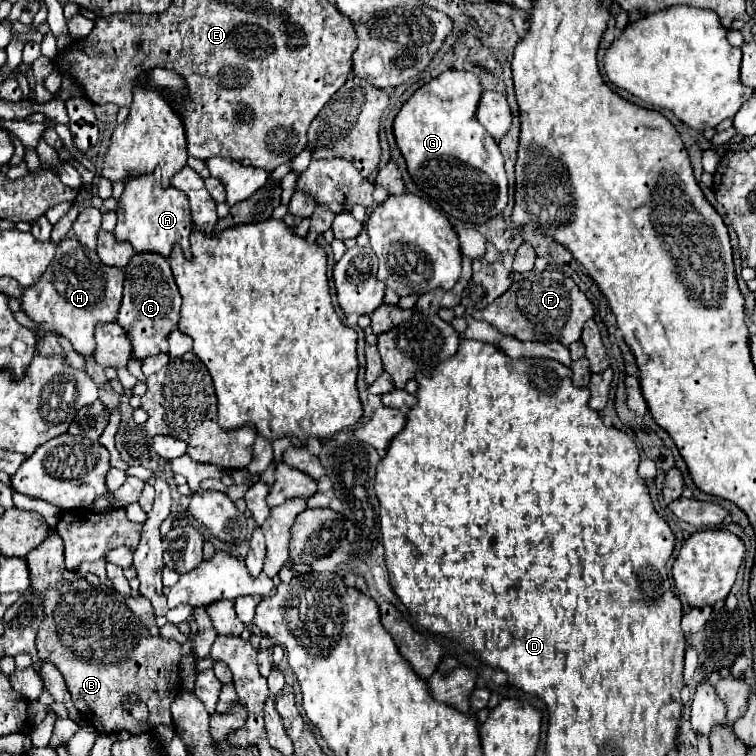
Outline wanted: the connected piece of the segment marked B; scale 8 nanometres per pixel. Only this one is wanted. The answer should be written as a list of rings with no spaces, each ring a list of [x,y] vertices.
[[[58,534],[48,536],[38,548],[34,548],[28,556],[28,570],[30,570],[30,588],[34,594],[42,596],[42,610],[46,612],[42,620],[42,628],[36,636],[38,656],[42,660],[52,662],[64,676],[70,696],[80,710],[80,716],[94,726],[100,734],[112,734],[120,730],[128,730],[130,734],[148,732],[148,724],[136,722],[130,712],[122,708],[122,698],[128,694],[136,694],[150,710],[152,724],[170,724],[170,704],[178,696],[182,688],[180,680],[180,644],[174,640],[164,640],[158,634],[156,616],[152,612],[150,600],[144,596],[120,596],[114,588],[108,586],[92,586],[84,578],[72,574],[64,566],[64,544]]]

